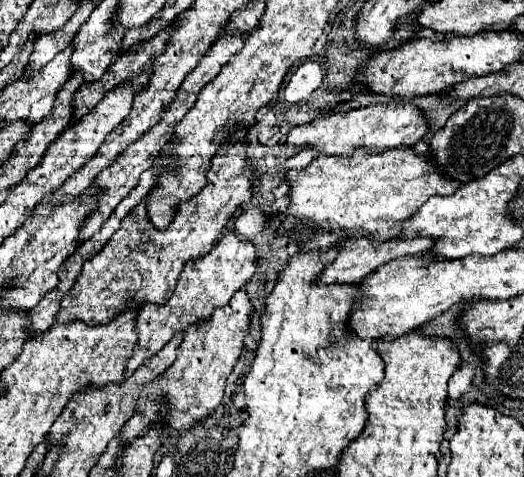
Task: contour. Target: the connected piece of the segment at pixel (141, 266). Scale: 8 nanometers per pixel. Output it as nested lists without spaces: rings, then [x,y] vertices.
[[[244,130],[236,132],[236,138],[222,144],[220,154],[212,160],[212,168],[208,172],[206,186],[188,202],[184,202],[168,230],[156,230],[148,222],[146,214],[146,198],[122,220],[120,230],[106,242],[102,252],[98,252],[92,260],[88,260],[82,268],[82,274],[76,278],[70,294],[62,298],[60,310],[56,316],[58,324],[66,322],[86,322],[90,326],[112,322],[122,310],[132,304],[140,308],[146,302],[166,304],[178,276],[188,260],[204,258],[216,238],[224,232],[226,224],[234,216],[236,208],[252,198],[252,166],[246,158]]]

